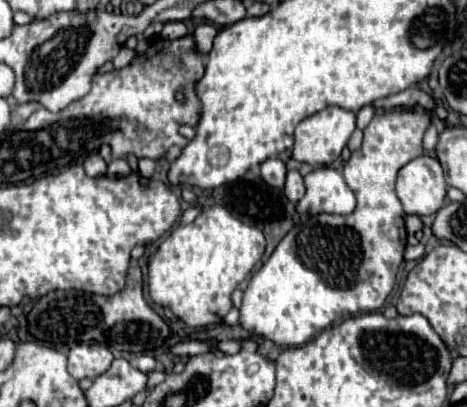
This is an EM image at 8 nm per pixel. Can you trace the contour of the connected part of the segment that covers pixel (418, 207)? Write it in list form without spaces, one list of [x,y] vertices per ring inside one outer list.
[[[427,154],[405,164],[397,176],[397,196],[405,214],[435,214],[445,202],[445,188],[445,172],[439,160]]]

